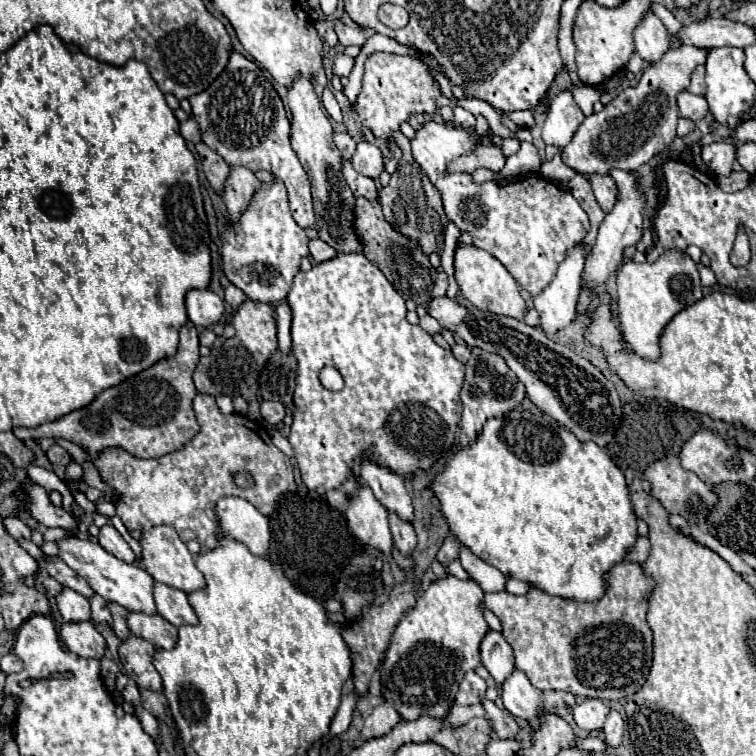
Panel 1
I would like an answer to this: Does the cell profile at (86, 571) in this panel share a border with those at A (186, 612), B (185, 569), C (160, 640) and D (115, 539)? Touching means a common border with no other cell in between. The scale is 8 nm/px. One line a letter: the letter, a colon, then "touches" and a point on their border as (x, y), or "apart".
A: touches (153, 598)
B: touches (147, 571)
C: touches (142, 612)
D: touches (115, 555)

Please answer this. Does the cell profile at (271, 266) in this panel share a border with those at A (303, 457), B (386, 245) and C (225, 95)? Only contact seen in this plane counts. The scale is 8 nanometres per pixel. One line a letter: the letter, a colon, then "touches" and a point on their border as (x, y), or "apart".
A: touches (291, 285)
B: apart
C: touches (288, 204)

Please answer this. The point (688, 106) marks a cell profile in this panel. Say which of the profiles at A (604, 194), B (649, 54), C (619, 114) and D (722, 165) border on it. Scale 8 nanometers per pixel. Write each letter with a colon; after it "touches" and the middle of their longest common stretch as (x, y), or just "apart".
A: apart
B: apart
C: touches (677, 101)
D: apart

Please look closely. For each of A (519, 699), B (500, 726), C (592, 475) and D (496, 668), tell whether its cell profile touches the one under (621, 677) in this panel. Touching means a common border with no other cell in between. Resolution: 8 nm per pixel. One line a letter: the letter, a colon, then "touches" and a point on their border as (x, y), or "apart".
A: touches (528, 679)
B: apart
C: touches (578, 600)
D: touches (510, 647)

